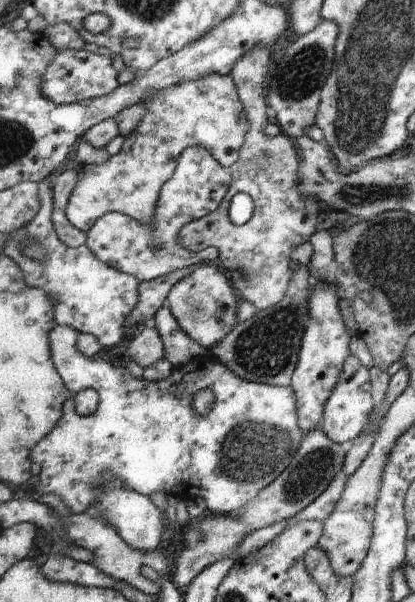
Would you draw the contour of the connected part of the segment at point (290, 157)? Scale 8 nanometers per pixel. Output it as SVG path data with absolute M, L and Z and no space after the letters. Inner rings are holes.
M255 46L251 52L241 56L229 76L235 83L237 96L241 100L249 122L249 132L241 147L239 160L226 170L233 182L219 208L207 216L193 220L179 230L177 236L183 248L202 251L216 247L219 260L230 276L231 283L240 300L251 302L259 311L275 306L285 296L289 280L297 270L291 252L309 242L315 234L320 208L316 199L307 198L299 192L299 156L294 139L281 132L271 138L263 131L267 123L265 88L272 73L269 48ZM245 193L254 202L253 216L243 225L235 225L228 214L229 203L235 194Z

